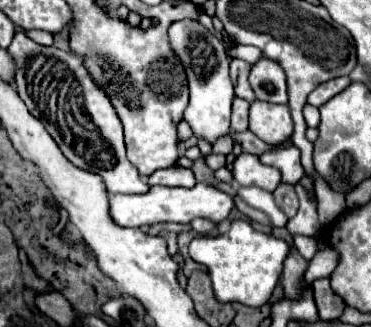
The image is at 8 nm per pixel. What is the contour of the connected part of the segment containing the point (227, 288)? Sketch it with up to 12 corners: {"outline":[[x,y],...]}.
{"outline":[[231,222],[199,236],[219,302],[263,306],[289,254],[285,240]]}

